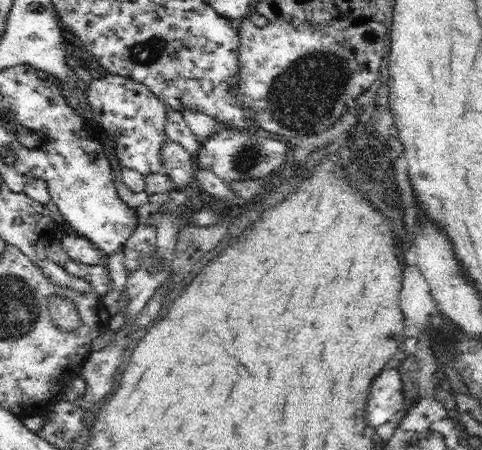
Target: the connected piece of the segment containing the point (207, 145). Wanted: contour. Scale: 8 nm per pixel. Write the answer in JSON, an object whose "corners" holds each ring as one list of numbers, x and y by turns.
{"corners":[[226,128,221,132,212,133,206,142,203,142,196,156,199,166,211,170,228,183,246,179,268,179,282,164,291,162,291,151,282,140,258,136,250,131]]}

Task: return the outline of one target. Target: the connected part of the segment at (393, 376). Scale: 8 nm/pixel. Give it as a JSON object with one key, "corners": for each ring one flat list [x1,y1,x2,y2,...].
{"corners":[[397,368,382,372,370,392,366,420,370,426,386,424,396,412,404,408,404,392,401,375]]}

